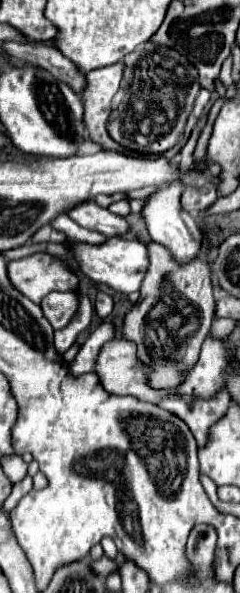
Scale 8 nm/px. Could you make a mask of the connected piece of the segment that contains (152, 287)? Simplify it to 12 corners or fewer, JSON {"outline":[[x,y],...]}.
{"outline":[[148,243],[124,315],[154,389],[196,365],[216,301],[210,245],[178,265]]}

